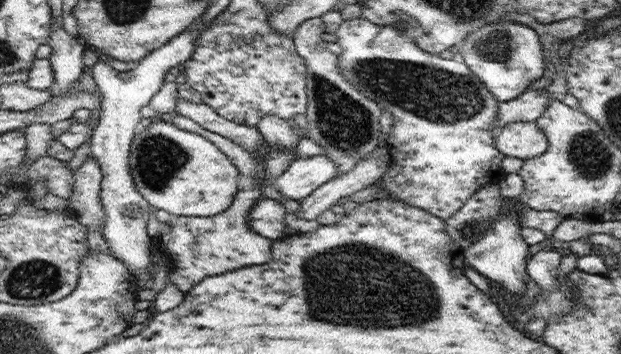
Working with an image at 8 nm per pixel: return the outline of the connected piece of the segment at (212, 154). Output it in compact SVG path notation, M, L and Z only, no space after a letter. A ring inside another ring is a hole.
M166 121L153 122L148 124L147 128L140 128L135 137L133 138L133 143L130 149L131 153L129 156L131 175L133 177L133 183L137 187L137 191L148 201L149 205L153 207L165 209L168 211L172 217L177 216L187 216L187 217L211 217L220 214L225 208L231 207L233 203L235 194L238 192L238 179L239 170L237 166L233 164L229 156L225 155L212 141L209 141L205 136L193 133L187 130L178 128L172 123Z

